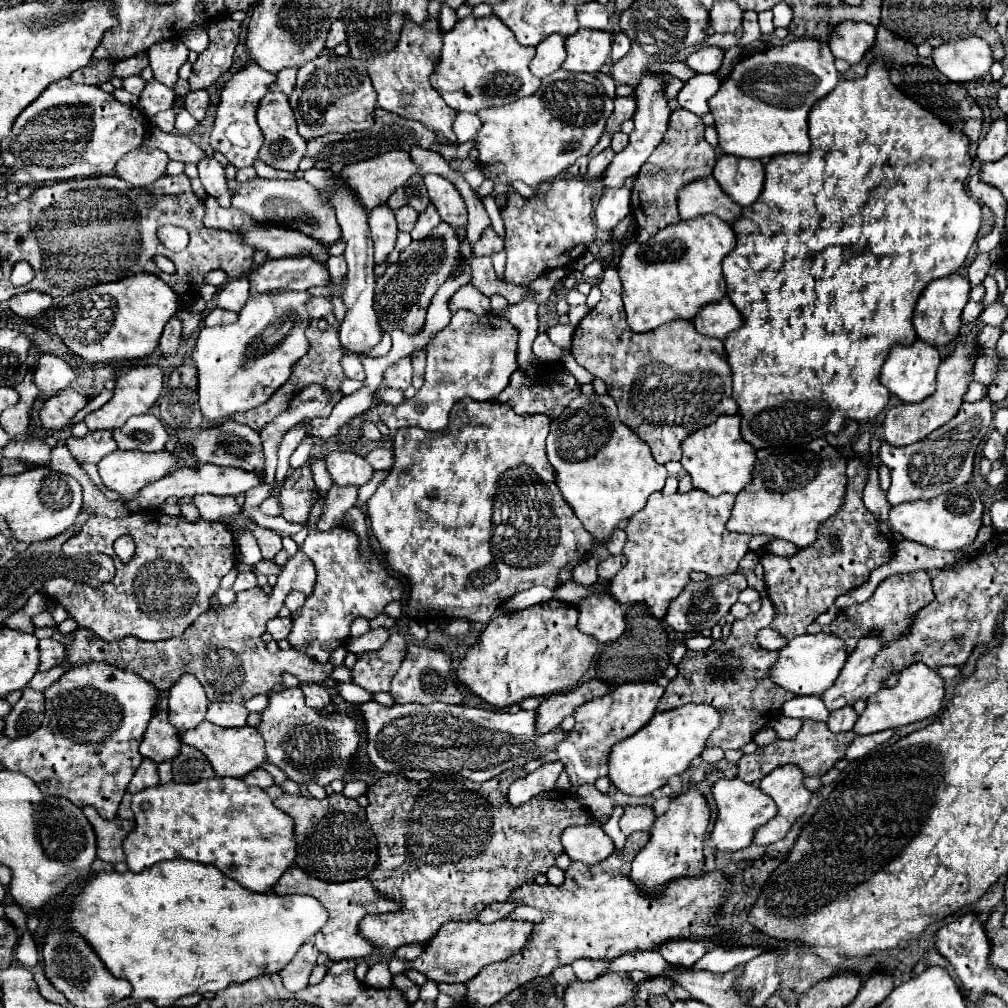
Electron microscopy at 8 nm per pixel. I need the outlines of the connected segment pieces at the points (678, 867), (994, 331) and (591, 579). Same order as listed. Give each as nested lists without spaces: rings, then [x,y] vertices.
[[[689,788],[681,792],[679,796],[675,796],[669,804],[669,810],[655,820],[651,840],[633,860],[631,878],[635,880],[635,884],[643,892],[655,894],[671,878],[701,874],[703,860],[705,860],[703,858],[703,838],[709,826],[709,818],[711,818],[711,808],[705,796],[697,788]]]
[[[985,326],[977,336],[977,344],[983,348],[995,348],[1001,334],[1003,334],[1001,326]]]
[[[591,558],[591,566],[587,564],[587,560],[583,560],[575,570],[573,570],[573,582],[581,584],[581,586],[593,586],[597,582],[597,562]]]

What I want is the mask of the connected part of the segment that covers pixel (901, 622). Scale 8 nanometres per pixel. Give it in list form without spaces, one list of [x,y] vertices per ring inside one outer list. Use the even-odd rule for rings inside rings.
[[[919,570],[919,572],[909,572],[909,574],[895,574],[883,580],[867,602],[853,604],[851,608],[841,610],[837,618],[831,622],[831,634],[845,640],[847,652],[851,652],[857,646],[859,638],[867,636],[873,630],[881,632],[883,642],[893,642],[893,640],[899,640],[901,634],[907,632],[909,624],[913,622],[915,612],[931,602],[933,602],[933,590],[931,590],[931,578],[927,572]]]

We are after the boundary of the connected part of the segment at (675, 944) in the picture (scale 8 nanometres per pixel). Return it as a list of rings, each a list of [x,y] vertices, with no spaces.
[[[671,940],[663,946],[659,946],[657,952],[667,962],[689,968],[691,964],[695,964],[707,952],[707,944],[705,942],[695,942],[695,940]]]

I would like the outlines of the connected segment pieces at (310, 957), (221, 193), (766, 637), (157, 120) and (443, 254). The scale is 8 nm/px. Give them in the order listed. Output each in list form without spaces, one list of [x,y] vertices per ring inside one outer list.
[[[307,942],[301,946],[299,954],[287,964],[287,968],[283,968],[283,972],[279,972],[283,986],[289,992],[299,992],[309,984],[309,974],[317,962],[319,950],[315,948],[313,942]]]
[[[205,158],[197,164],[199,168],[199,178],[207,190],[209,196],[217,198],[217,202],[223,208],[231,206],[231,192],[227,188],[227,178],[225,178],[225,168],[215,160],[215,158]]]
[[[763,628],[759,634],[757,634],[757,640],[759,644],[765,648],[765,650],[781,650],[787,646],[787,640],[785,636],[781,636],[777,630],[773,628]]]
[[[171,108],[169,110],[157,113],[151,118],[151,120],[160,130],[171,133],[174,131],[175,118],[176,116],[173,109]]]
[[[441,222],[425,240],[411,242],[411,246],[401,252],[399,262],[387,268],[387,272],[375,284],[375,312],[379,316],[379,326],[383,332],[403,330],[405,334],[413,336],[423,328],[431,298],[461,262],[459,244],[461,240],[455,228]]]

